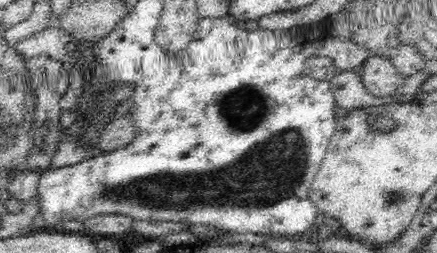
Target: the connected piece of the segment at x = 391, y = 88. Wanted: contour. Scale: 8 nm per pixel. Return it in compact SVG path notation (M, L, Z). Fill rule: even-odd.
M370 57L361 69L360 78L374 97L393 96L406 79L406 76L398 72L393 63L384 57Z

